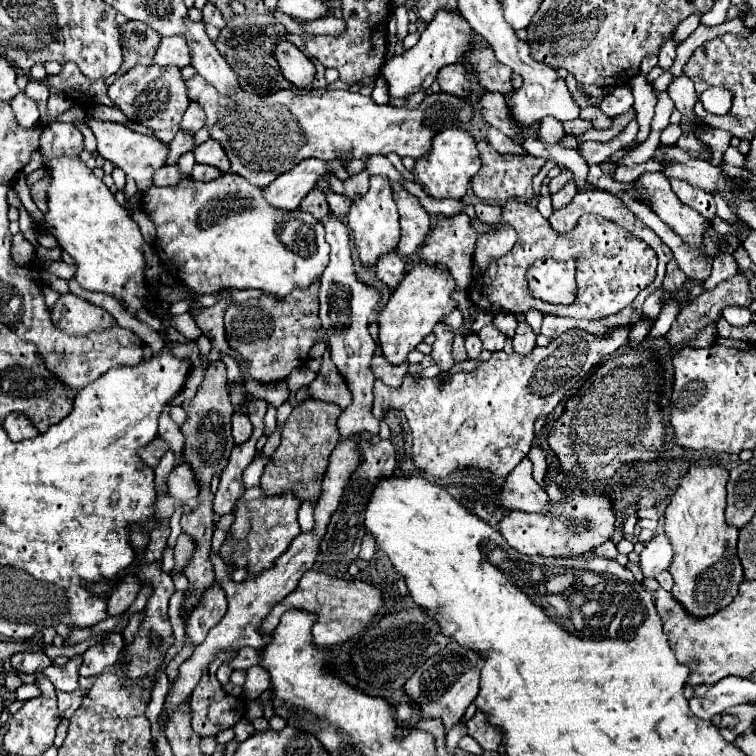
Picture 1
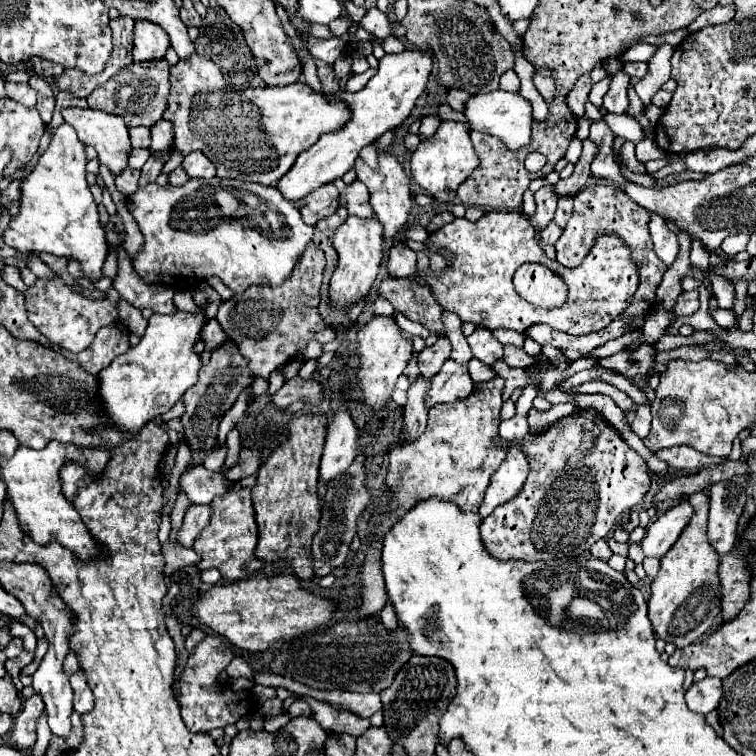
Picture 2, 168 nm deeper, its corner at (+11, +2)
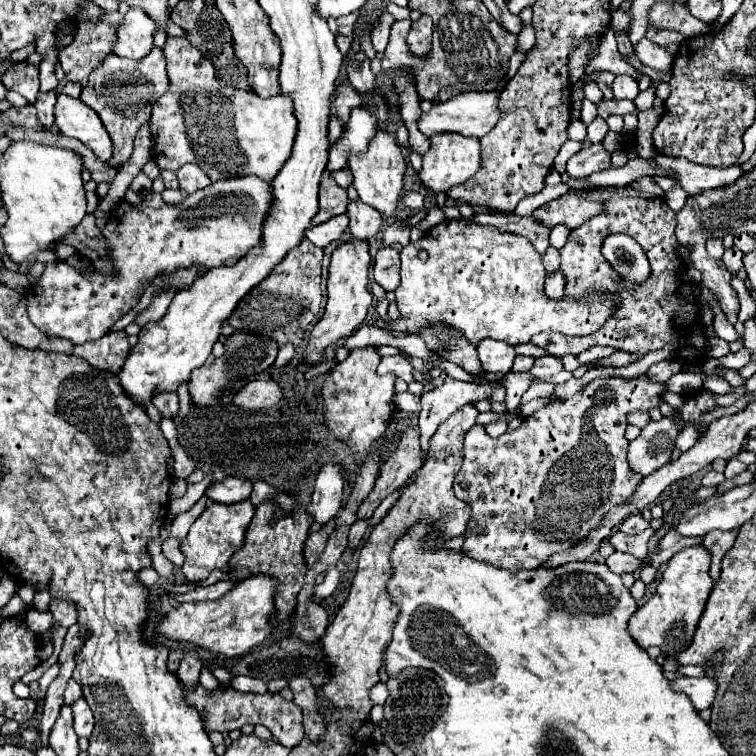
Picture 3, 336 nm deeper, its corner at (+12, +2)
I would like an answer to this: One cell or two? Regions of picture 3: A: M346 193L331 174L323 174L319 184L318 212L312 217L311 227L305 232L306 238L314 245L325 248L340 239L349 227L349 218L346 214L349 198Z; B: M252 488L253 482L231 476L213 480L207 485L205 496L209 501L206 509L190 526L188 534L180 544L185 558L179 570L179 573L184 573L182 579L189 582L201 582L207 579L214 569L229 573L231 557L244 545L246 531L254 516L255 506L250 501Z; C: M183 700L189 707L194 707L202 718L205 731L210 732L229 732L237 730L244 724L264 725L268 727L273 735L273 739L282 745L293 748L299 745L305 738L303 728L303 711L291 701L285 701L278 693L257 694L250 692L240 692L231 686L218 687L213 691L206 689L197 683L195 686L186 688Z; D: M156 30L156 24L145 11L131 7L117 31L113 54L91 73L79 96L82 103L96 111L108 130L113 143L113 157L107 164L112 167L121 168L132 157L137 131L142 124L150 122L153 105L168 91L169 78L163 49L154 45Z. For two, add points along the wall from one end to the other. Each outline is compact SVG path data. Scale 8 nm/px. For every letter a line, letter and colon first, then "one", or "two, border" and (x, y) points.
A: two, border (345, 214), (336, 214), (323, 222), (311, 226)
B: two, border (249, 498), (230, 504), (208, 501)
C: one
D: two, border (155, 46), (137, 60), (113, 54)

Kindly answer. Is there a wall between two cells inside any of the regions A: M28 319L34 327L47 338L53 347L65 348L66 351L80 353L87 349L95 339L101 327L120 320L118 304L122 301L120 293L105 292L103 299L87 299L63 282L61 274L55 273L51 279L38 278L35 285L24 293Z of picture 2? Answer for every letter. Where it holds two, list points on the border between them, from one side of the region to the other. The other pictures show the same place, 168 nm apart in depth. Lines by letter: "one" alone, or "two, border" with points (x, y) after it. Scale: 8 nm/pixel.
A: one

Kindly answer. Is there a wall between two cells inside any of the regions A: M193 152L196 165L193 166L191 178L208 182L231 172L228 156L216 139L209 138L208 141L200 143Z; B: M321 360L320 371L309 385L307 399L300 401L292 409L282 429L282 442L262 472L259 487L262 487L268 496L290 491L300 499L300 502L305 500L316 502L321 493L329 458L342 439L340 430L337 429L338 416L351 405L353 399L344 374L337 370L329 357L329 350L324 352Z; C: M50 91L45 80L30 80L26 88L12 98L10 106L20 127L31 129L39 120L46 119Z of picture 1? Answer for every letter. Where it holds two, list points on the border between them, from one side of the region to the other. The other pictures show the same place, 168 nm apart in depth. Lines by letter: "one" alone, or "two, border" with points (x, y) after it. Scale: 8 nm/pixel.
A: two, border (196, 163), (211, 164), (225, 173)
B: two, border (308, 395), (317, 399), (334, 402), (342, 410)
C: two, border (22, 90), (36, 103), (42, 118)

